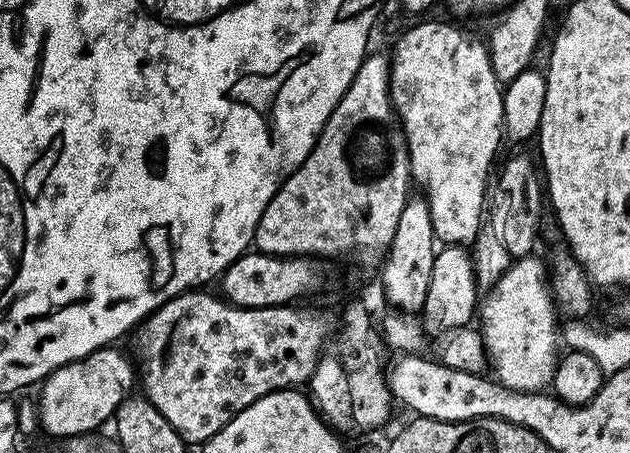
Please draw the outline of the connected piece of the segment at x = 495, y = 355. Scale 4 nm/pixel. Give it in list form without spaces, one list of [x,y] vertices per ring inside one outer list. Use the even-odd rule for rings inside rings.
[[[536,256],[515,259],[498,284],[483,295],[478,310],[486,362],[497,382],[511,390],[529,392],[543,391],[551,383],[558,361],[556,314],[558,307],[546,274],[544,278],[543,264]]]

